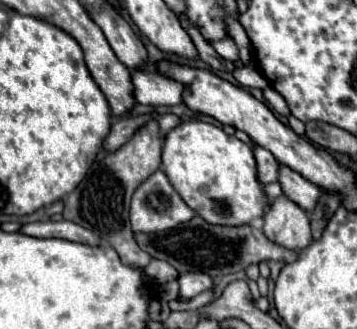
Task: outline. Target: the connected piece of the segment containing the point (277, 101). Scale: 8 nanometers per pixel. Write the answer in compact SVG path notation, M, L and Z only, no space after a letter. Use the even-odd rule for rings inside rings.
M267 87L265 91L263 91L263 95L265 95L265 99L269 101L269 105L279 113L279 115L283 115L283 117L289 117L291 113L289 113L289 107L287 107L287 103L285 103L285 99L273 89L273 87Z

